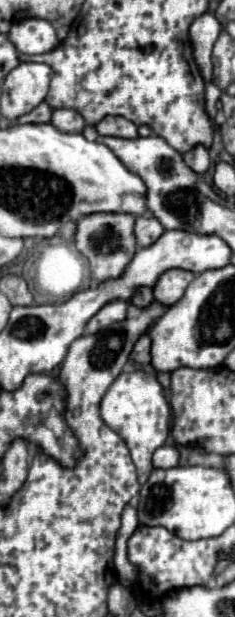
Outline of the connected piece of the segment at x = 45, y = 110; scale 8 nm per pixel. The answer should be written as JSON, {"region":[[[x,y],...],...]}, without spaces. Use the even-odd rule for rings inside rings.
{"region":[[[41,102],[29,114],[23,114],[17,122],[49,122],[51,120],[51,112],[53,112],[51,106],[47,102]]]}

